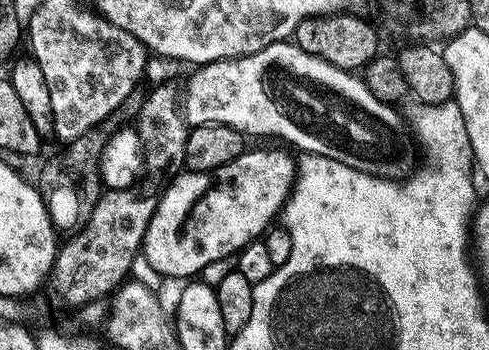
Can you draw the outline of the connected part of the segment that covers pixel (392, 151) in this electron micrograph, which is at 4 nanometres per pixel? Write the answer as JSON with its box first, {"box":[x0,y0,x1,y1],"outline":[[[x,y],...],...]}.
{"box":[182,41,414,180],"outline":[[[295,41],[275,42],[266,48],[262,48],[262,52],[254,52],[250,56],[223,58],[217,62],[207,62],[204,66],[195,67],[191,72],[193,74],[192,79],[188,82],[188,90],[186,86],[186,91],[182,96],[182,109],[185,118],[188,120],[189,127],[205,126],[213,122],[214,124],[222,124],[223,126],[239,130],[245,136],[251,136],[251,134],[273,134],[274,137],[281,138],[281,140],[276,139],[281,143],[289,142],[289,144],[284,144],[287,144],[289,147],[297,146],[297,151],[306,154],[317,154],[318,156],[330,156],[330,160],[338,160],[338,164],[346,164],[350,168],[358,168],[358,172],[366,172],[375,178],[403,180],[413,173],[412,142],[414,146],[414,135],[409,123],[406,121],[405,115],[403,118],[396,111],[399,109],[395,105],[378,100],[378,96],[374,96],[374,92],[370,92],[370,88],[366,88],[363,77],[357,76],[351,70],[334,68],[334,64],[326,64],[326,60],[318,60],[318,56],[310,56],[310,52],[302,52],[302,48],[298,48]]]}

